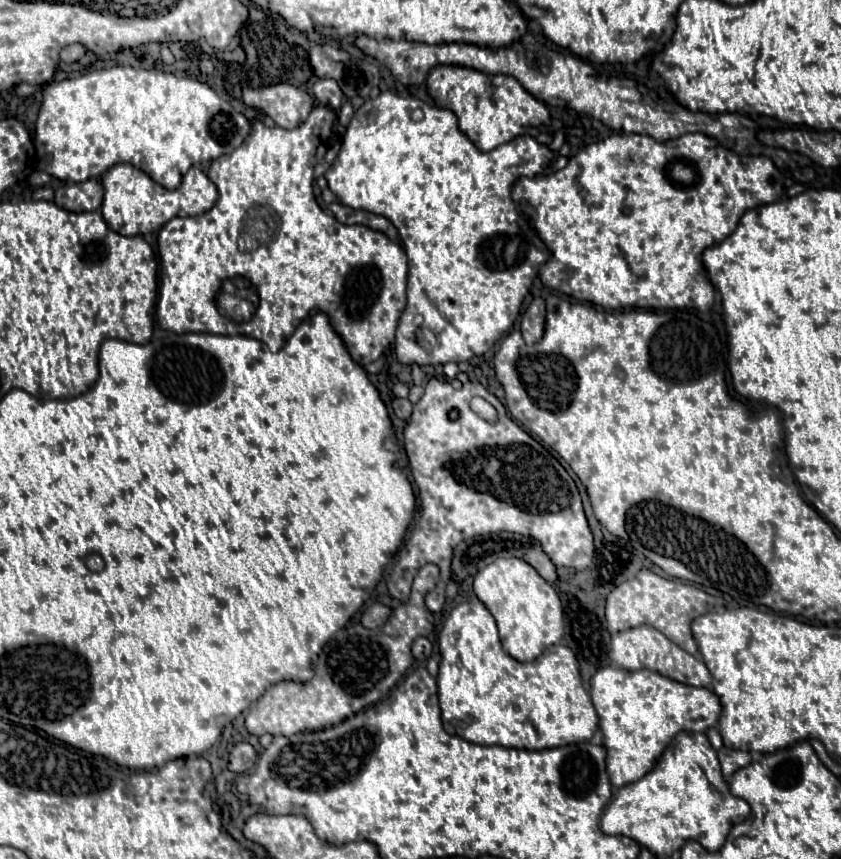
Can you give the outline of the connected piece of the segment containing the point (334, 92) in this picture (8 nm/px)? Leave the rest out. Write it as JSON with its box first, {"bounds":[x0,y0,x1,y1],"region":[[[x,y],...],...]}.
{"bounds":[313,79,343,109],"region":[[[317,79],[313,85],[313,93],[319,103],[323,103],[329,109],[339,109],[343,101],[343,91],[335,79]]]}

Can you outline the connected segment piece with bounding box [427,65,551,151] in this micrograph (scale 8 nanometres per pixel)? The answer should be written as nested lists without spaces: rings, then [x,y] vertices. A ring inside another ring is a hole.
[[[439,65],[431,69],[427,89],[437,105],[457,115],[459,129],[481,151],[493,151],[495,147],[527,133],[531,127],[551,123],[547,107],[527,93],[523,85],[511,75],[487,75],[469,67]]]

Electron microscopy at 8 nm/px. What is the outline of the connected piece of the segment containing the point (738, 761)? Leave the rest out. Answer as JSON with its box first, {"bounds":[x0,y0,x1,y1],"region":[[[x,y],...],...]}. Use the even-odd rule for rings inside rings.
{"bounds":[717,747,751,781],"region":[[[721,747],[717,751],[717,757],[719,757],[719,763],[721,763],[721,771],[723,771],[723,777],[725,781],[731,779],[731,775],[739,769],[739,767],[745,767],[749,761],[751,761],[751,755],[745,753],[745,751],[735,751],[735,749],[727,749],[727,747]]]}

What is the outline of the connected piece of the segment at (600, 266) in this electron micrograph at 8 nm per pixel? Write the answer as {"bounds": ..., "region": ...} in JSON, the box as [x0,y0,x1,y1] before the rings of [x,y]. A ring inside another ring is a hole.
{"bounds":[512,133,784,311],"region":[[[689,133],[683,135],[679,139],[671,139],[671,141],[655,141],[649,135],[609,135],[607,139],[593,143],[589,147],[585,147],[581,153],[577,153],[575,157],[571,157],[571,161],[567,163],[565,169],[553,173],[553,175],[539,175],[533,178],[520,178],[512,189],[512,199],[517,205],[527,203],[529,207],[533,207],[537,211],[537,225],[541,215],[549,217],[551,223],[551,235],[549,233],[539,233],[541,241],[547,245],[547,249],[551,251],[551,257],[541,265],[539,269],[539,277],[543,281],[543,285],[565,293],[569,297],[575,297],[579,301],[587,301],[587,303],[595,303],[601,305],[605,309],[625,309],[625,307],[641,307],[641,309],[697,309],[697,311],[709,311],[715,299],[715,289],[709,283],[703,265],[701,265],[701,253],[711,247],[711,245],[719,245],[721,241],[725,241],[737,227],[737,221],[741,219],[743,211],[751,209],[751,207],[759,207],[765,203],[773,203],[783,195],[784,181],[782,173],[773,165],[773,161],[769,157],[757,155],[757,157],[739,157],[737,153],[725,149],[721,143],[717,143],[715,139],[707,137],[707,135],[699,135],[699,133]],[[675,165],[685,165],[693,171],[693,181],[691,183],[683,183],[671,177],[673,167]]]}

